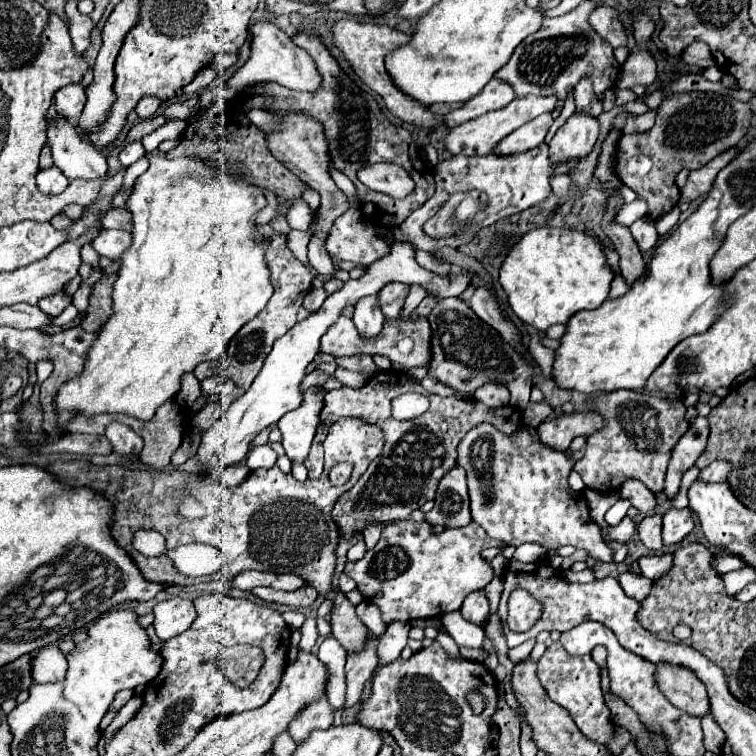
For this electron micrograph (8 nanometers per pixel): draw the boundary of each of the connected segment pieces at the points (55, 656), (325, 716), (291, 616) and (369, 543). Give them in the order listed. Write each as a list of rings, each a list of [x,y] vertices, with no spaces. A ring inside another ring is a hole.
[[[56,644],[44,646],[32,654],[34,682],[60,682],[66,676],[66,658]]]
[[[326,694],[320,696],[320,700],[316,700],[316,704],[308,704],[308,708],[304,708],[304,712],[300,712],[300,716],[296,716],[296,720],[292,720],[292,724],[288,726],[290,736],[294,738],[296,744],[302,744],[302,740],[312,730],[330,728],[332,720],[334,720],[334,712],[336,710],[328,704]]]
[[[286,610],[282,616],[284,616],[284,622],[288,624],[290,630],[298,630],[298,628],[304,624],[304,620],[306,620],[306,618],[304,618],[300,612],[296,612],[296,610]]]
[[[368,524],[366,530],[362,532],[364,536],[364,544],[366,544],[366,550],[372,550],[380,538],[380,532],[382,532],[382,526],[384,524]]]

